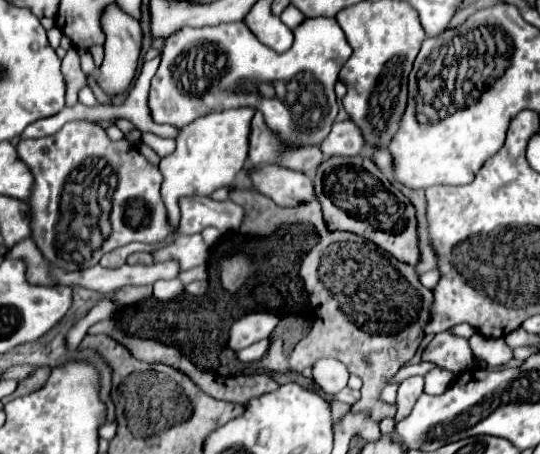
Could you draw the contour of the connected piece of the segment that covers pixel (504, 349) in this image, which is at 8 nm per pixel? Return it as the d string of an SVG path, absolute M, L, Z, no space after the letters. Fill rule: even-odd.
M473 334L469 338L469 344L471 344L473 354L483 358L493 368L505 366L513 358L511 348L507 346L507 342L503 338L485 338L481 334Z

